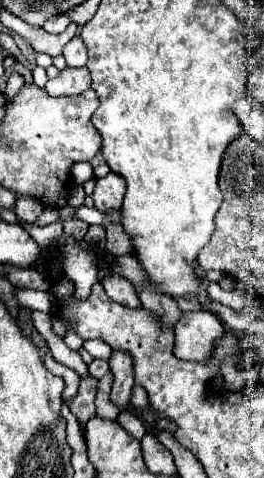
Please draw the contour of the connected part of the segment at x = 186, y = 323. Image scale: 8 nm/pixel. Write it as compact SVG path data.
M199 309L183 313L173 331L177 357L205 361L215 337L221 337L221 333L225 333L225 325L215 313Z

